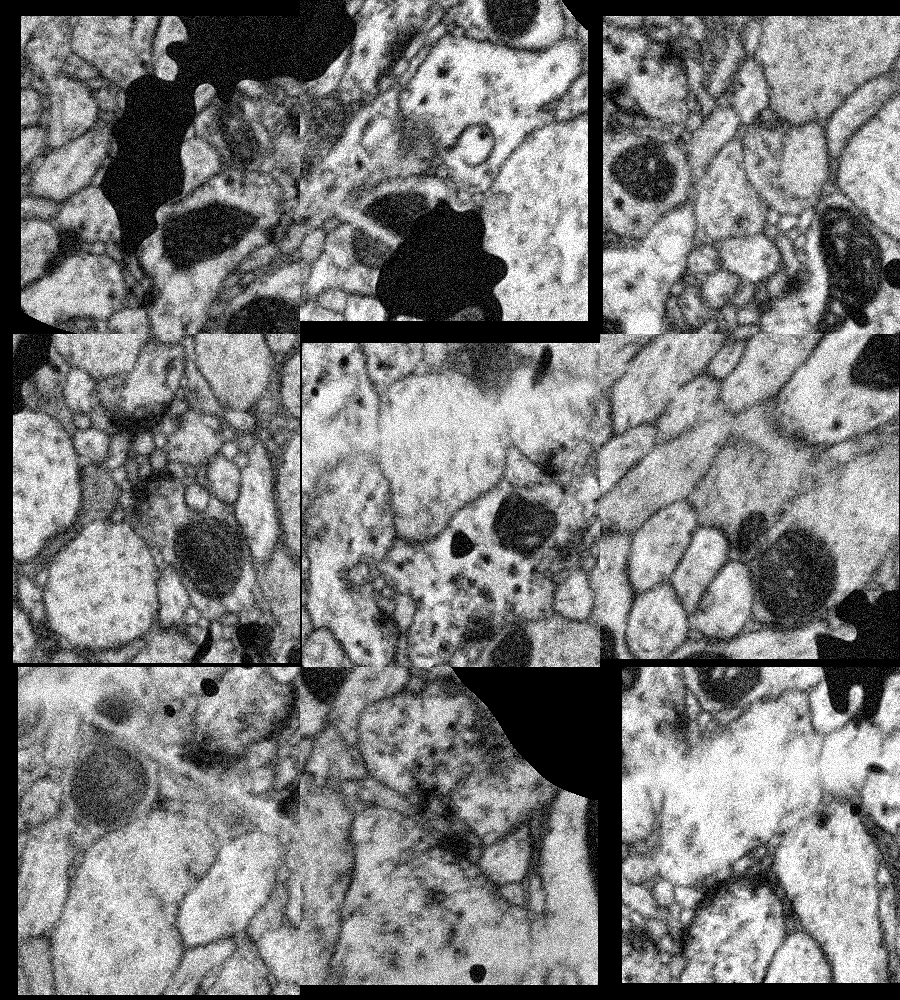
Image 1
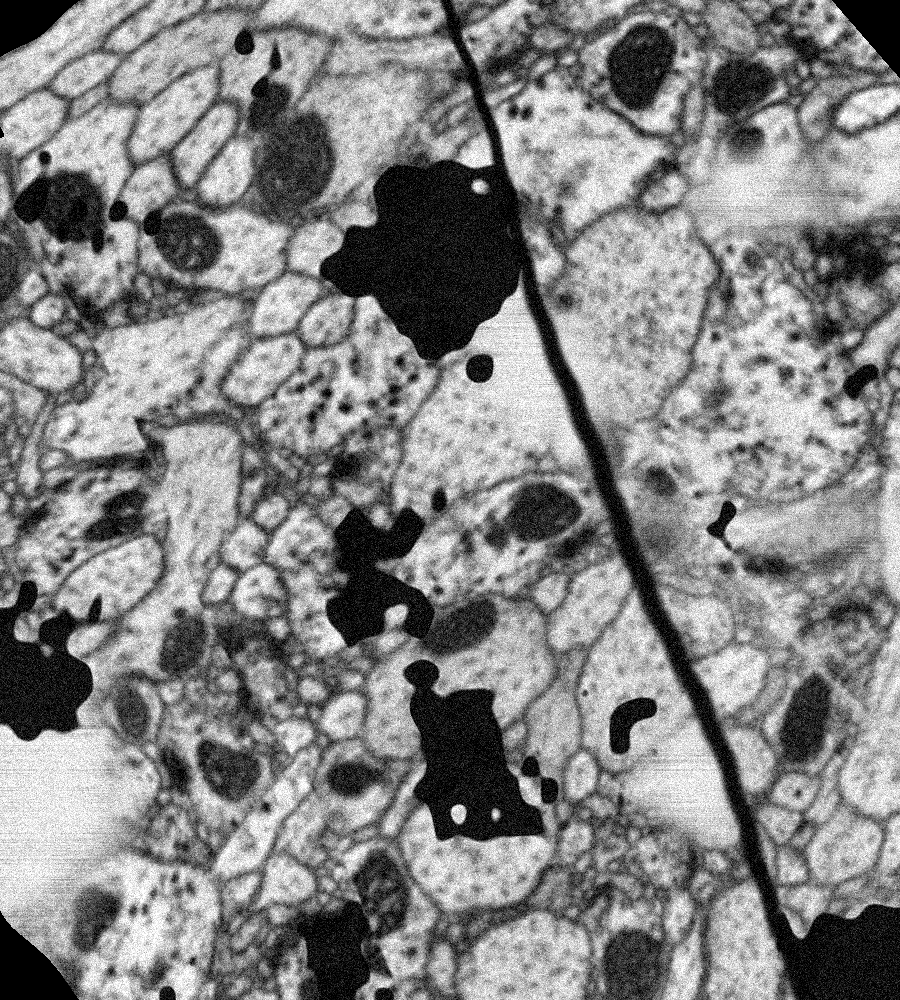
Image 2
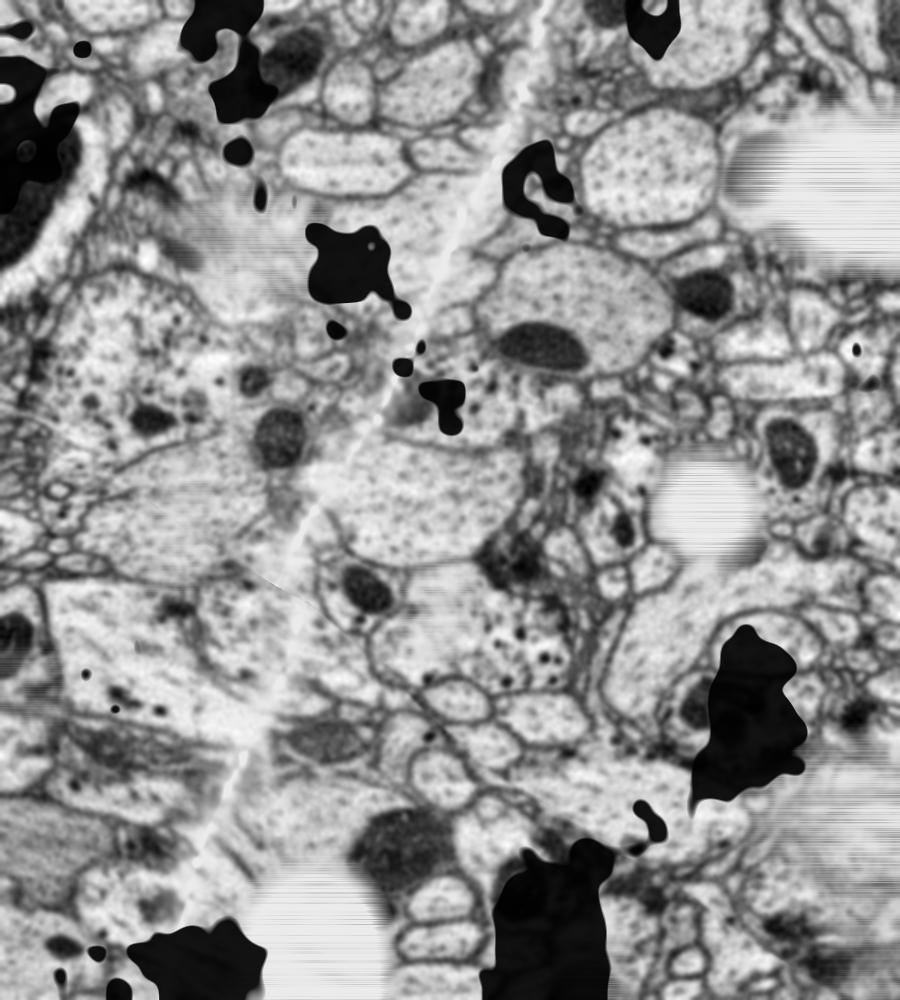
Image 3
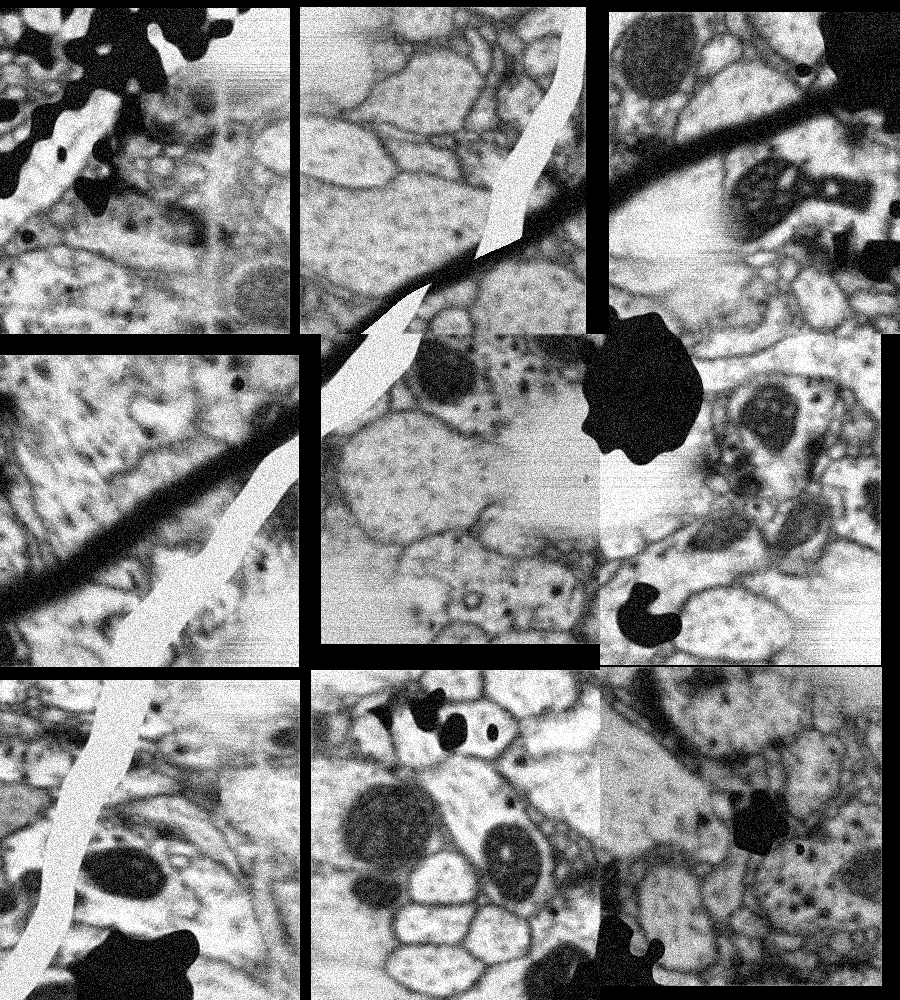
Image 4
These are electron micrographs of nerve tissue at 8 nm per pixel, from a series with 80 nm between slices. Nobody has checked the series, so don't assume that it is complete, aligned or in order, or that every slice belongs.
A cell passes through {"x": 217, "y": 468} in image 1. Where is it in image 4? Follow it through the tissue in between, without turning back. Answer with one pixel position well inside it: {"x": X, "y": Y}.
{"x": 544, "y": 58}

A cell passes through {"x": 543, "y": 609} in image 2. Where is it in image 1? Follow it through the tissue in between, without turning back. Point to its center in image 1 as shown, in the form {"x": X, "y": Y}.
{"x": 573, "y": 600}

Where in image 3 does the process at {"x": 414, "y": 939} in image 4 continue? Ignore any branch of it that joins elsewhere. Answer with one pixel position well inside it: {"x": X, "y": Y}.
{"x": 459, "y": 941}

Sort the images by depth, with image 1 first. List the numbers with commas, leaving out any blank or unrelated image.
1, 4, 2, 3

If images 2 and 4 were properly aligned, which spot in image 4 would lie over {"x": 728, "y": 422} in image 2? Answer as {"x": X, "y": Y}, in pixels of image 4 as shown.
{"x": 131, "y": 372}

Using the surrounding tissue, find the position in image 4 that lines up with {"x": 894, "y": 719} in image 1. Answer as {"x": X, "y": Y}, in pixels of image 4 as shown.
{"x": 465, "y": 633}

